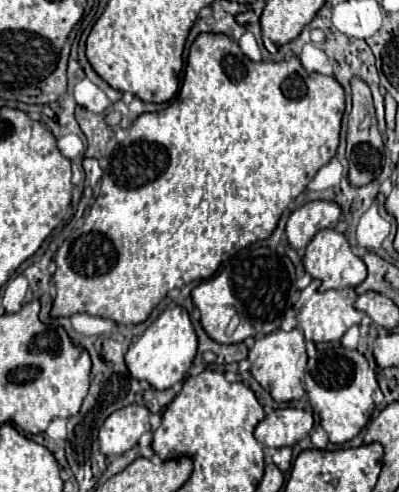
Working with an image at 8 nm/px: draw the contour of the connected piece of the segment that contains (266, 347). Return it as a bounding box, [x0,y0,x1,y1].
[249,330,308,402]

